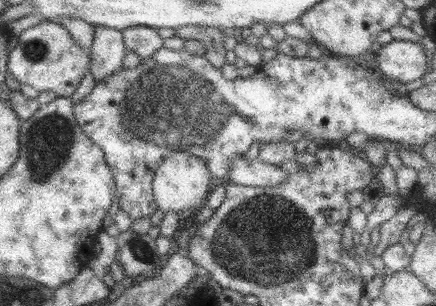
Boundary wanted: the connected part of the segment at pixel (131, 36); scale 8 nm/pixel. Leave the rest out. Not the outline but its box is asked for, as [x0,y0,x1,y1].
[121,26,163,63]

